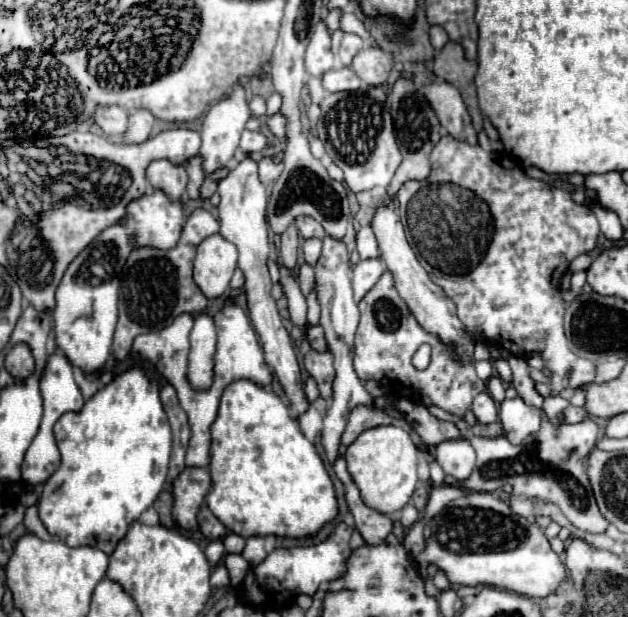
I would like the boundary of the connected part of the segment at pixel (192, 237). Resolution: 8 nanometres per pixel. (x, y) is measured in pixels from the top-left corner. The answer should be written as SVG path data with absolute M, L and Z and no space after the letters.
M197 208L185 222L179 242L169 250L135 248L125 262L123 280L119 290L119 322L113 338L113 356L121 362L133 344L133 338L147 332L159 332L167 328L179 314L199 314L207 306L207 298L193 282L193 260L197 246L211 234L219 232L219 220L203 208Z

